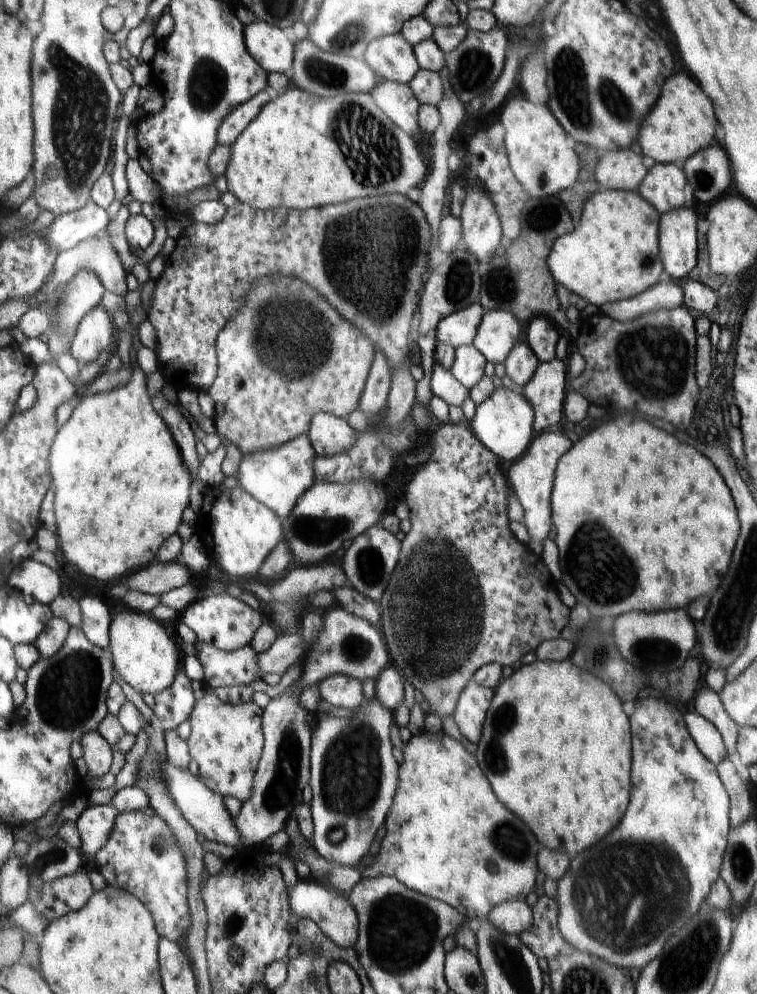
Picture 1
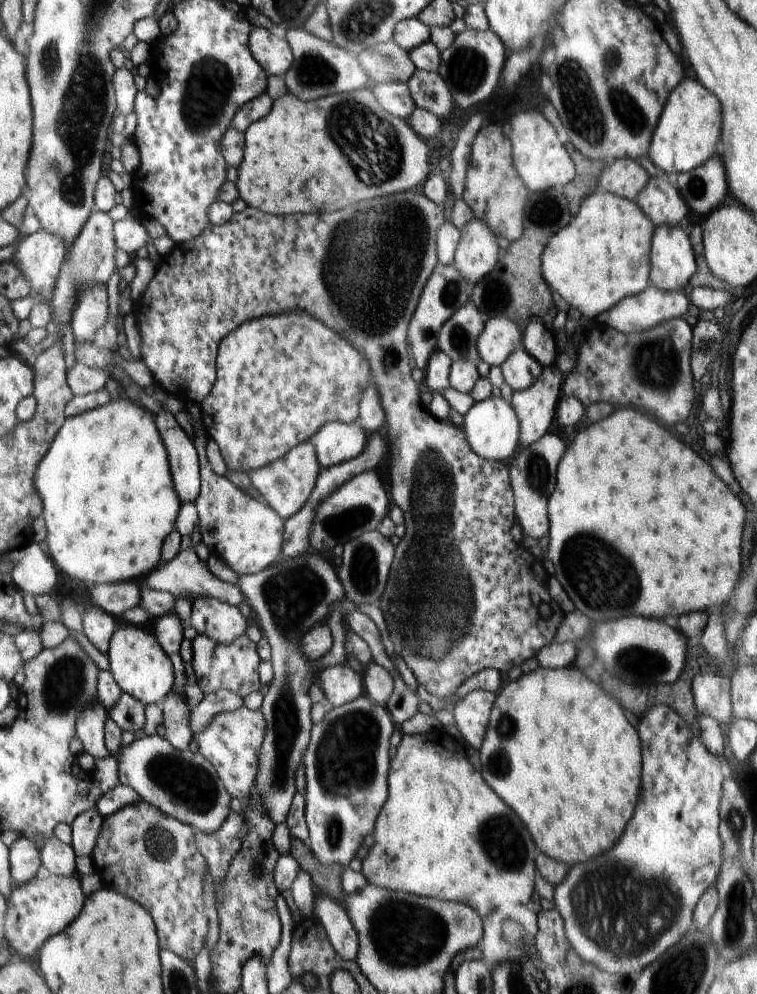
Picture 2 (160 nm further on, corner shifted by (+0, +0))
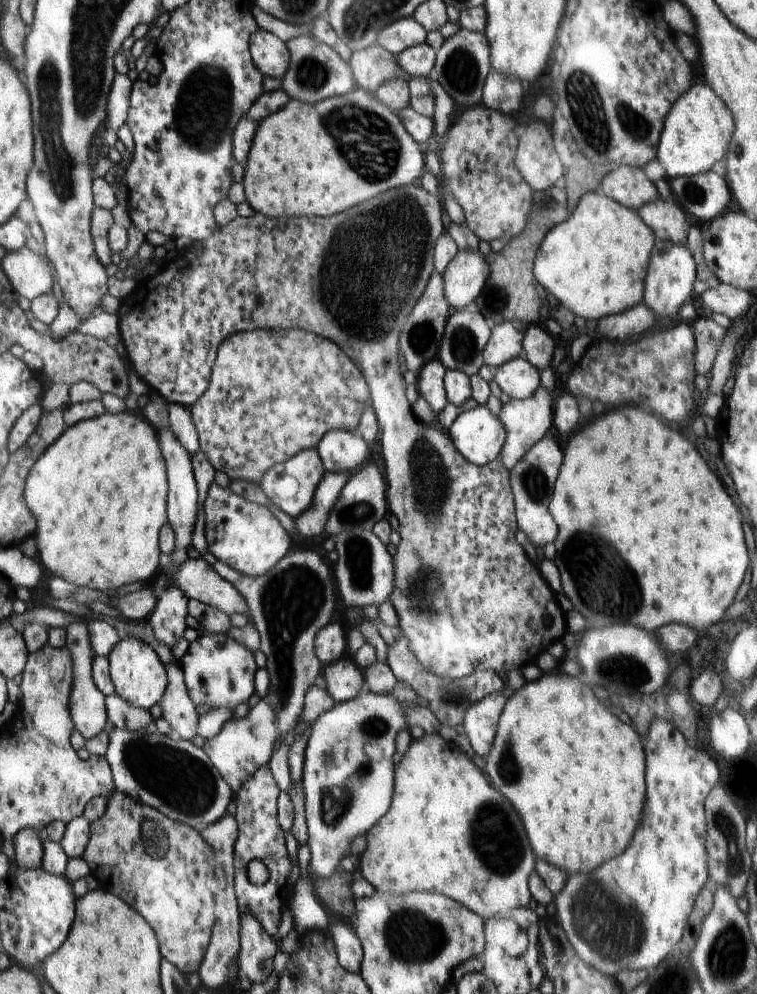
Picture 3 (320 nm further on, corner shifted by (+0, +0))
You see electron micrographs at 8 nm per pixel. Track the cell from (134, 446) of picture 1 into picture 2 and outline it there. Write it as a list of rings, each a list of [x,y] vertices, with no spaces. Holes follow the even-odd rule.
[[[118,398],[110,401],[104,406],[83,412],[82,414],[70,417],[65,422],[65,426],[58,431],[56,438],[52,440],[50,456],[42,460],[42,468],[38,468],[38,490],[42,492],[42,504],[46,504],[46,512],[42,512],[44,522],[46,522],[46,542],[50,548],[50,559],[62,570],[66,576],[80,580],[80,582],[90,582],[92,585],[103,585],[117,583],[120,581],[132,581],[132,578],[144,576],[152,572],[158,562],[160,562],[160,548],[162,548],[164,539],[175,527],[175,520],[179,513],[181,502],[174,488],[174,480],[170,476],[170,466],[168,466],[168,450],[164,450],[164,440],[161,434],[158,434],[154,424],[154,416],[144,410],[142,406],[136,406],[129,400]]]

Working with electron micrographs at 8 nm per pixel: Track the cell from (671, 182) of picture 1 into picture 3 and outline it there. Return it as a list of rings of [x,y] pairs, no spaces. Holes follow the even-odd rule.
[[[659,197],[654,202],[650,202],[638,208],[637,213],[641,219],[655,233],[660,240],[670,240],[674,244],[684,244],[686,242],[686,232],[684,232],[684,212],[675,204],[664,202],[664,198]]]

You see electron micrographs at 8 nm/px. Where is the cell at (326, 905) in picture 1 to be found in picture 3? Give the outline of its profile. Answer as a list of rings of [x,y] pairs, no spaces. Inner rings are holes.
[[[338,919],[336,924],[329,925],[328,931],[336,942],[337,958],[342,968],[349,972],[360,973],[363,949],[353,926]]]

